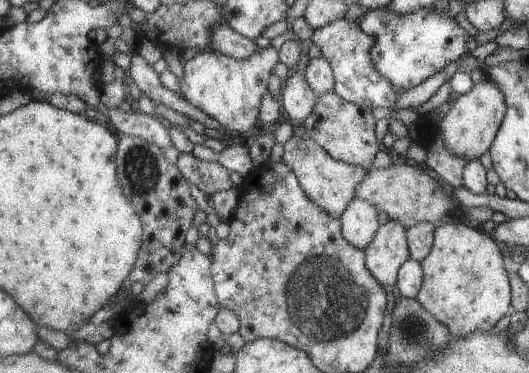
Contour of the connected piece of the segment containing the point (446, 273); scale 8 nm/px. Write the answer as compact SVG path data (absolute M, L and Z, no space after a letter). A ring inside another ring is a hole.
M462 221L443 222L442 226L434 230L431 249L420 261L420 267L422 268L422 286L415 299L453 337L467 337L474 331L487 332L509 309L510 284L507 284L508 274L503 270L501 254L497 250L497 244L489 236L485 236L485 232L480 227L474 227Z

